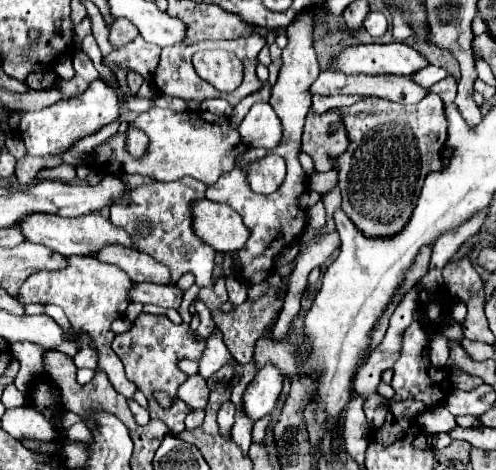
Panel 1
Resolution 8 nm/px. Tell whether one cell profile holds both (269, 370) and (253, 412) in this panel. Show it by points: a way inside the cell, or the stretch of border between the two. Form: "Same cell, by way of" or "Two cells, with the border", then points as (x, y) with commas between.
Same cell, by way of (255, 404)

